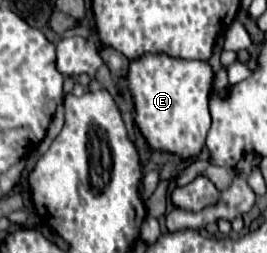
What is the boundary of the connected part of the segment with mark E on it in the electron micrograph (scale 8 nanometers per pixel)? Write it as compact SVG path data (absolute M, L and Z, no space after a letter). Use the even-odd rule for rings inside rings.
M145 54L131 60L127 78L117 84L121 90L131 90L135 100L135 124L155 150L169 150L181 158L199 154L205 146L207 130L211 128L211 116L207 98L211 94L213 70L207 62L177 60L167 54Z

